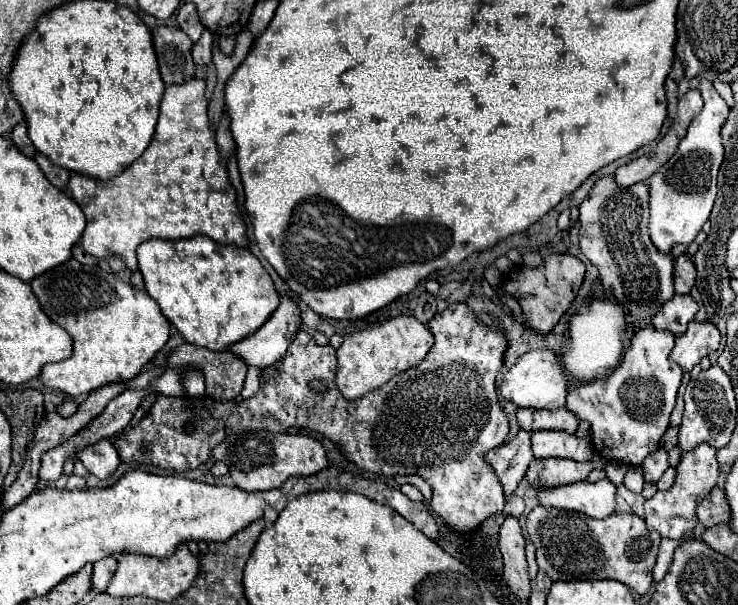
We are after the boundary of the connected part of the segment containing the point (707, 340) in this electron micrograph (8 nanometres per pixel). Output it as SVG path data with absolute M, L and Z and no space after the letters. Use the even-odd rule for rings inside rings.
M689 322L685 334L675 338L675 348L671 350L671 360L681 366L683 372L691 372L701 358L719 350L719 330L711 322Z

